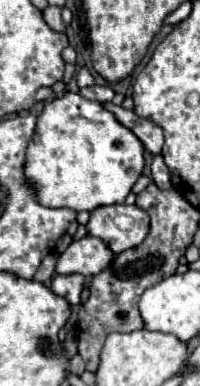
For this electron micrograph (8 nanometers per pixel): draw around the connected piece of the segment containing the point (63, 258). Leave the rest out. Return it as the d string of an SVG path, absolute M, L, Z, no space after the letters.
M84 236L82 240L72 242L56 262L56 274L82 274L82 276L96 276L102 272L114 254L112 250L98 238Z

